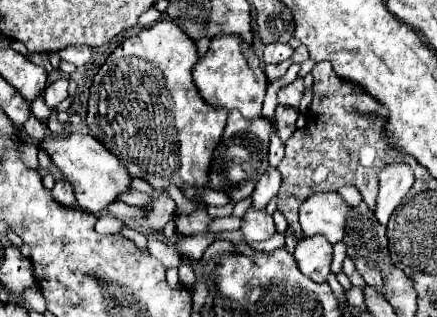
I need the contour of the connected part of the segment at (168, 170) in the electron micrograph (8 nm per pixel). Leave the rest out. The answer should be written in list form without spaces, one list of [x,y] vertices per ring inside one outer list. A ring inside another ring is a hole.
[[[157,21],[139,35],[125,39],[93,77],[87,111],[89,133],[95,135],[125,165],[125,169],[129,169],[133,177],[147,179],[155,191],[161,193],[165,193],[169,185],[179,189],[185,185],[193,189],[209,187],[205,185],[205,173],[211,171],[213,151],[221,141],[221,133],[229,115],[227,109],[217,109],[199,97],[191,77],[193,65],[197,61],[199,53],[195,41],[185,35],[181,27],[173,25],[173,21]]]

